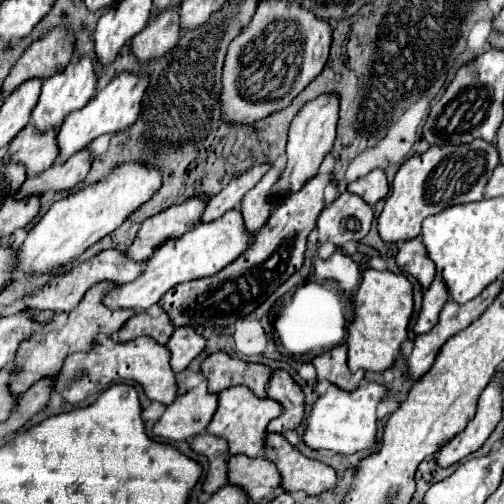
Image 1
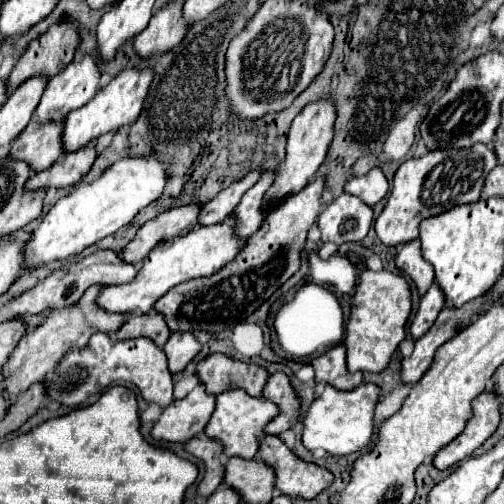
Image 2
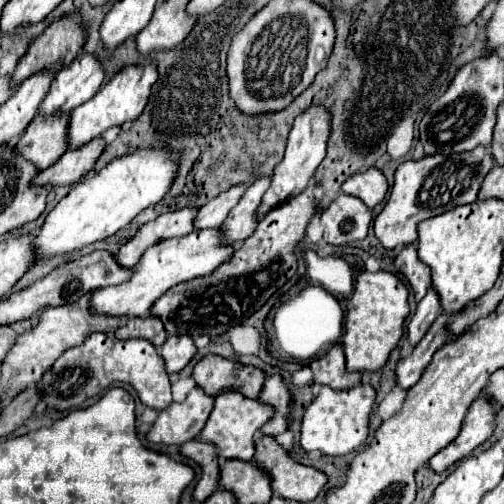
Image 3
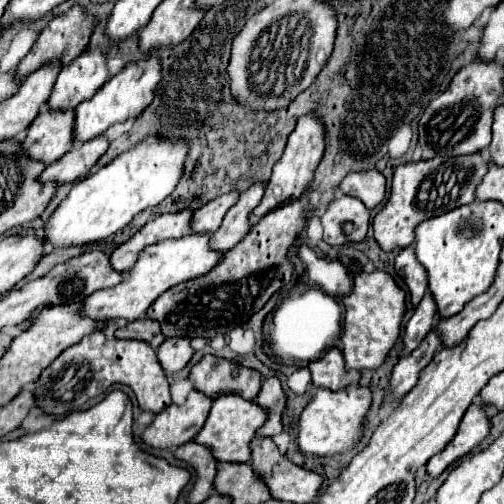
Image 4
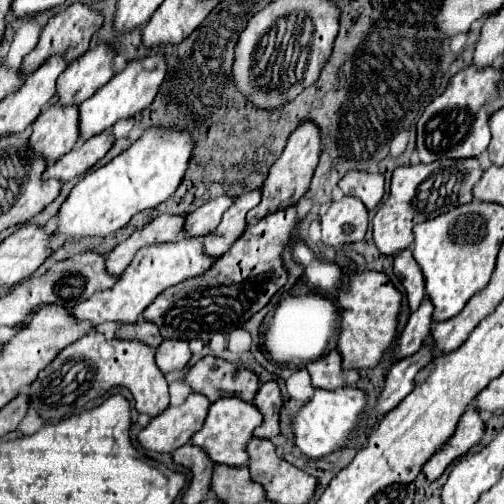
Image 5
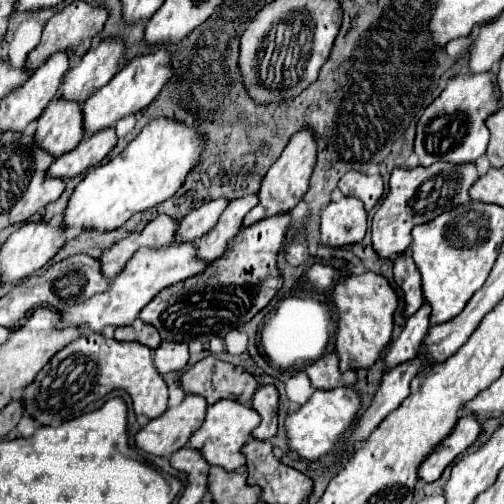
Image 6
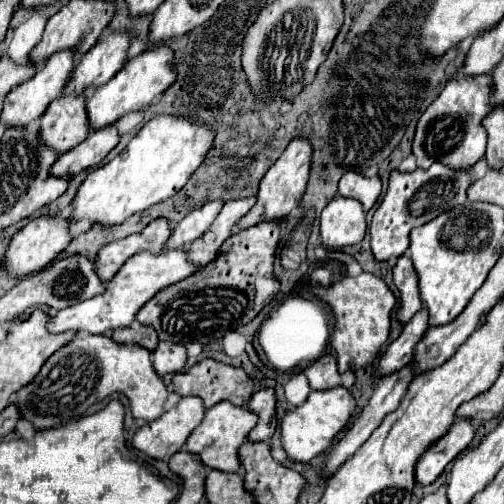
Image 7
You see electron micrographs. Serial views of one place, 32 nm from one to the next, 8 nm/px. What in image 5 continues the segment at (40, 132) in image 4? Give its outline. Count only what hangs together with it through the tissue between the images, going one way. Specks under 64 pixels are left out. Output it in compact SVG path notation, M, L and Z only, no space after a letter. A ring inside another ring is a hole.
M46 104L34 122L30 148L56 162L62 154L70 152L80 140L78 106L74 104Z

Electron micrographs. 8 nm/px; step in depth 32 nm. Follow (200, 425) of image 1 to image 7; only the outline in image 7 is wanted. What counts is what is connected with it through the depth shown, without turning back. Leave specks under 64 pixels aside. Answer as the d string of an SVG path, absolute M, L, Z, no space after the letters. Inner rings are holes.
M196 396L182 398L172 410L164 412L158 420L144 424L132 438L132 446L156 460L168 460L176 454L190 432L204 418L204 404Z

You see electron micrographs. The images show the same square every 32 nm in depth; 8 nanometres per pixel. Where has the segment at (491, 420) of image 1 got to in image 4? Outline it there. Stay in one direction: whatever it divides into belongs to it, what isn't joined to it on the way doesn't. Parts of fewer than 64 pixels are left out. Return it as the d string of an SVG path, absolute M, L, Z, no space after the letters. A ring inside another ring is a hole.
M472 404L460 426L458 426L458 432L456 436L446 444L446 448L438 454L434 454L428 464L426 464L426 470L432 478L440 476L454 460L466 456L474 446L478 446L490 432L490 420L486 418L486 412L484 408L480 408L480 404Z

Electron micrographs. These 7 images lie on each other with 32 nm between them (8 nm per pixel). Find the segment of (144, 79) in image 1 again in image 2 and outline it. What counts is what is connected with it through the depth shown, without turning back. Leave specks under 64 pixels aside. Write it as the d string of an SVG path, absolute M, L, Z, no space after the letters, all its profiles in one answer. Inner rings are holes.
M126 68L118 76L114 76L108 86L100 88L98 94L88 104L72 110L66 116L66 126L64 126L64 136L62 136L64 152L76 152L82 146L86 146L90 140L94 140L110 130L118 130L126 124L136 122L136 118L140 116L140 112L144 108L144 100L148 96L148 88L150 88L152 80L154 80L152 68L146 68L146 70Z

